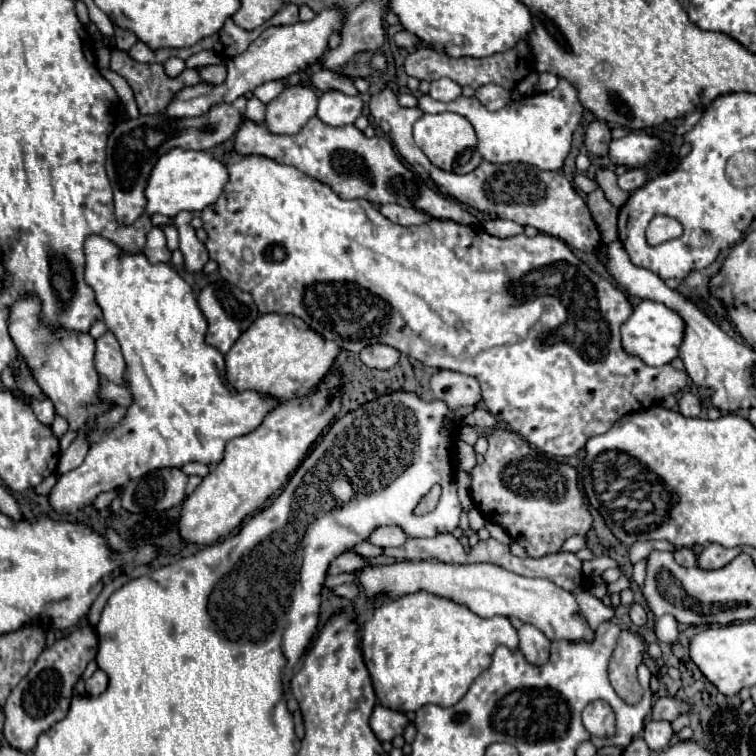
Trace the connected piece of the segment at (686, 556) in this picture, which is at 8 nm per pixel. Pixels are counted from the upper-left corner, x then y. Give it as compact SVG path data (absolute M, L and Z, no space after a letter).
M687 547L675 551L675 561L677 561L679 565L683 565L683 567L695 567L695 565L697 565L695 553L693 553L691 549L687 549Z

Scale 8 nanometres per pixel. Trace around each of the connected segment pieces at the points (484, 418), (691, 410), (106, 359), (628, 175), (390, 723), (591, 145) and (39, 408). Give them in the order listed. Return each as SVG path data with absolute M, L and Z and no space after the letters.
M473 409L465 419L463 419L463 423L465 425L471 425L471 427L483 427L483 429L487 429L487 427L497 427L497 419L489 413L489 411L485 411L485 409Z
M685 391L679 399L679 411L685 415L685 417L697 417L701 413L701 399L691 393L691 391Z
M105 333L97 339L97 351L95 351L95 367L99 375L103 375L107 381L129 387L125 379L125 359L121 355L121 347L113 333Z
M627 169L621 177L619 177L619 187L623 189L623 191L635 191L635 189L639 189L643 183L645 183L645 179L647 179L647 173L643 171L643 169Z
M377 705L371 713L371 729L379 741L391 741L395 735L403 735L407 727L407 717L401 711Z
M603 121L589 123L589 129L585 131L585 147L595 157L607 157L611 143L611 129Z
M31 399L31 409L33 409L33 413L37 415L37 419L41 423L45 423L45 425L51 425L53 423L55 409L53 409L53 403L49 399L45 399L45 401L33 401Z

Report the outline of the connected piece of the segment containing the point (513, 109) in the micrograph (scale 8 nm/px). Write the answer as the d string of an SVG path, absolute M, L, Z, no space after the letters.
M559 79L559 85L541 95L529 95L525 99L511 101L503 109L491 113L475 97L457 97L451 103L441 103L429 95L419 95L419 109L423 113L443 113L453 111L463 115L477 133L477 151L485 161L491 163L531 163L539 169L557 171L563 167L565 157L571 149L573 131L579 125L583 107L577 99L577 91L565 79Z

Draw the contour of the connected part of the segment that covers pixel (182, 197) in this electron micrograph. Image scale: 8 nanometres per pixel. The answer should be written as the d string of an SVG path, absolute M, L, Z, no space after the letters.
M175 147L159 157L159 161L155 163L149 175L149 181L145 187L145 197L147 197L145 215L151 217L155 213L177 215L179 211L201 211L207 205L217 201L227 179L229 179L229 173L219 159L203 151L185 151Z

